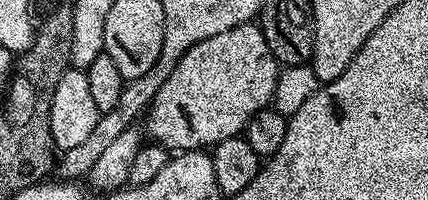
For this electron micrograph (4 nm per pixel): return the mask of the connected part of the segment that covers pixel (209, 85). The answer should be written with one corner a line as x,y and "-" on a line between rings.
258,24
238,25
229,31
221,31
221,35
201,39
201,43
189,47
189,51
181,55
169,79
165,79
165,83
147,106
146,136
168,151
199,151
204,147
217,146
230,137
240,136
249,119
253,119
257,111
272,104
280,72
281,66
275,60
273,51
269,51
269,43
265,43
265,35

